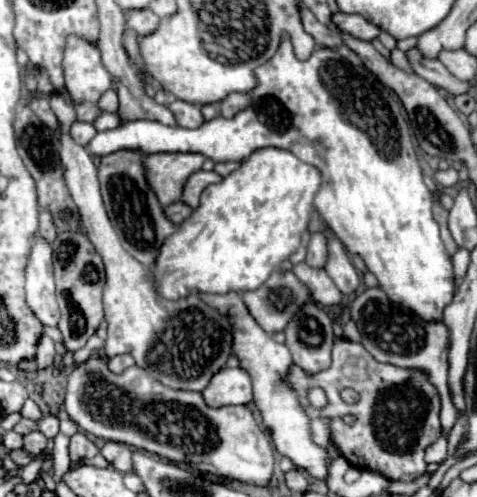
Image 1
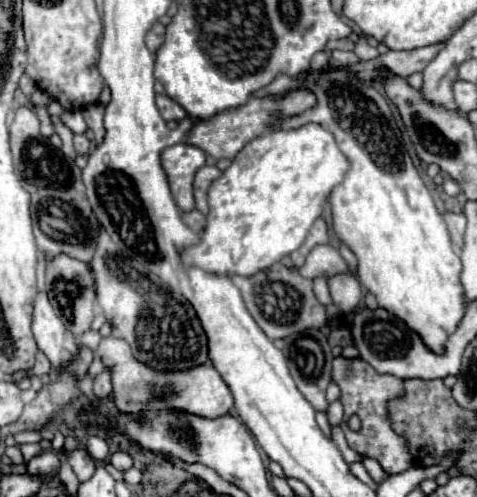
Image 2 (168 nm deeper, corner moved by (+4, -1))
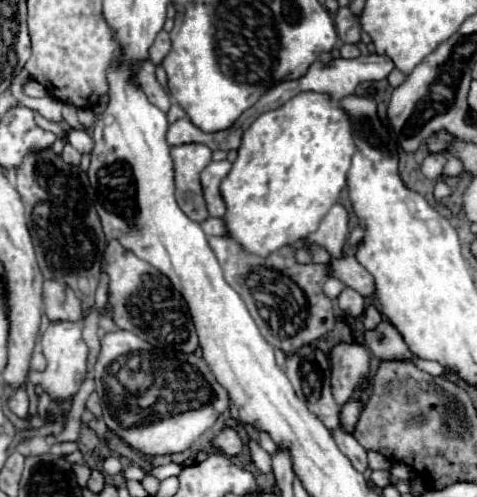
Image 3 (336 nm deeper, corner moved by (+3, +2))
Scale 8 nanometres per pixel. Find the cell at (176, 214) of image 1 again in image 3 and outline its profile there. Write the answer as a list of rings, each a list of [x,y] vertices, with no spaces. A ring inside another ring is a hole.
[[[207,218],[201,228],[205,230],[207,236],[223,236],[227,234],[227,226],[225,226],[225,220],[223,218]]]

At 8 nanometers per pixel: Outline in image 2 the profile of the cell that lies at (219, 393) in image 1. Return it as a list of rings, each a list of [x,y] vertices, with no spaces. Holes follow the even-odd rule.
[[[102,337],[96,355],[100,355],[104,365],[112,369],[112,395],[116,399],[118,409],[124,413],[138,413],[148,409],[182,409],[200,417],[214,419],[226,415],[234,407],[232,391],[228,391],[228,385],[210,363],[188,371],[158,373],[146,367],[144,363],[136,361],[128,343],[116,337]]]

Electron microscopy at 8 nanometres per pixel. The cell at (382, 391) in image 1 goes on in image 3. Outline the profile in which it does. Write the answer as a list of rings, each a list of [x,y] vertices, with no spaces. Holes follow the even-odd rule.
[[[347,402],[343,408],[341,408],[341,424],[347,432],[353,432],[357,420],[359,420],[359,414],[363,410],[363,404],[359,402]]]

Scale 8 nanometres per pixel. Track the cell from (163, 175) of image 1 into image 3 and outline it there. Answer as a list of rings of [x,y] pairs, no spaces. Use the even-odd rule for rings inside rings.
[[[181,144],[171,148],[175,164],[175,198],[179,208],[193,220],[205,222],[209,218],[203,198],[199,174],[211,162],[211,150],[205,144]]]

